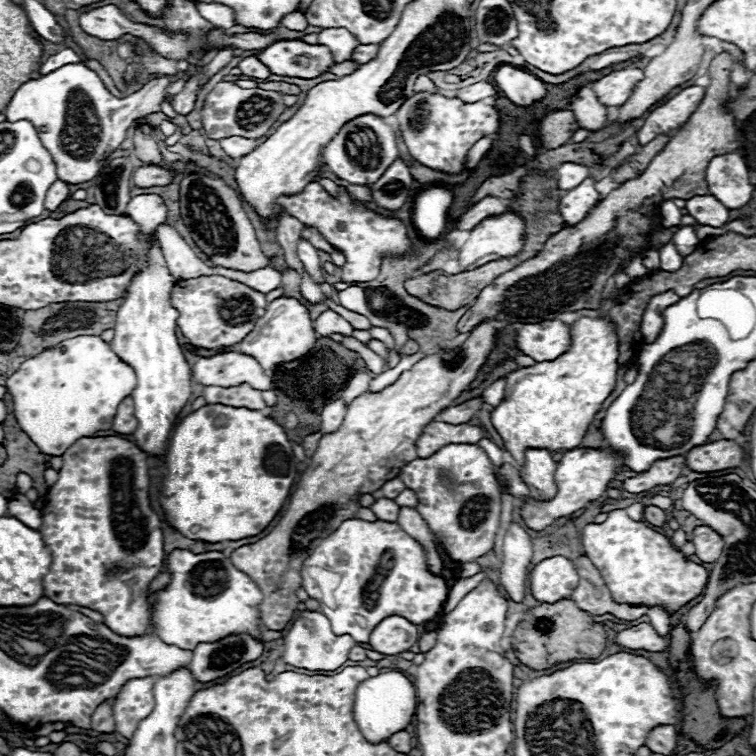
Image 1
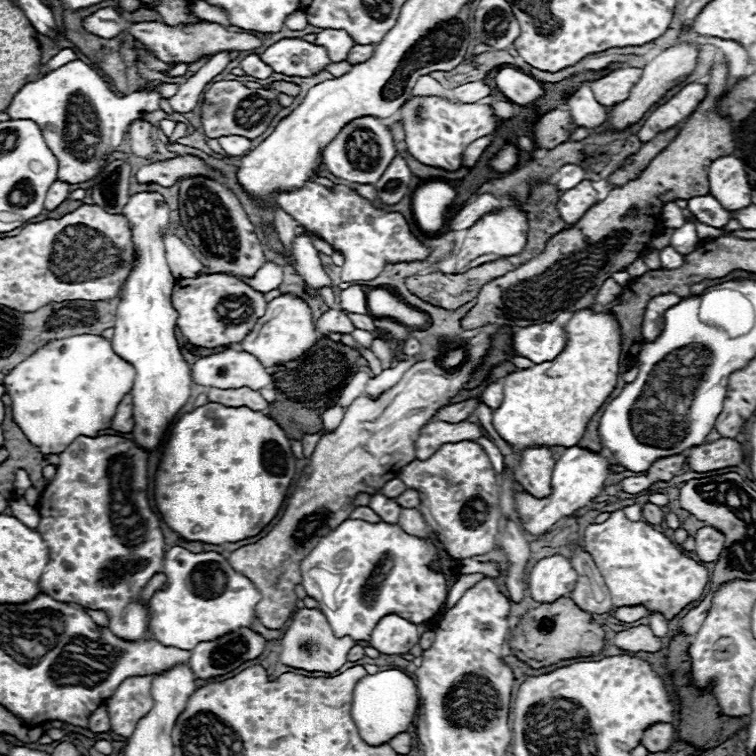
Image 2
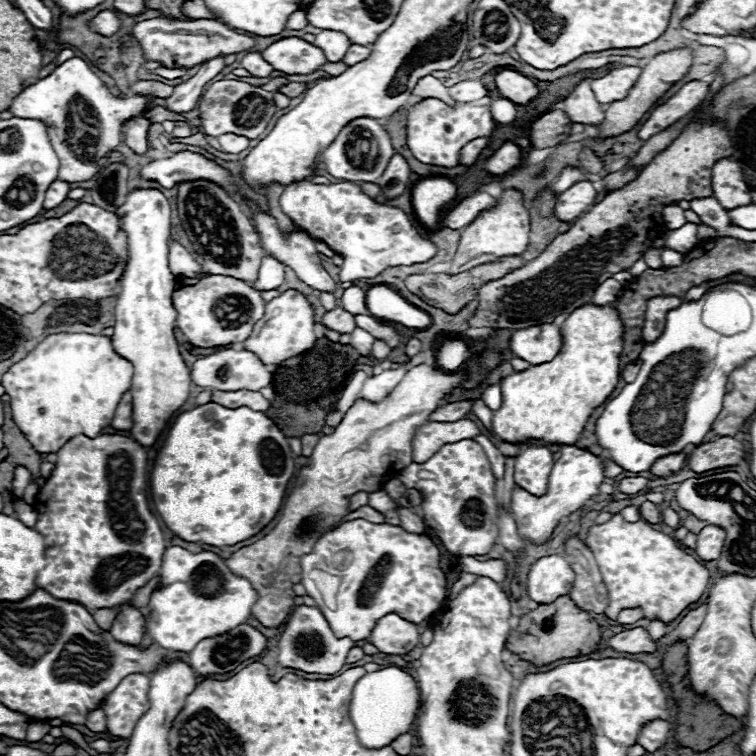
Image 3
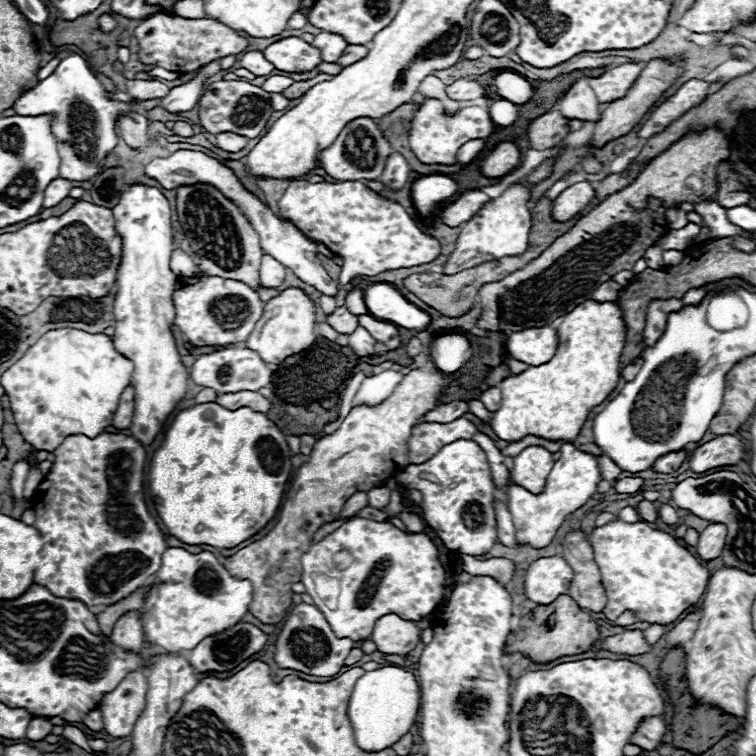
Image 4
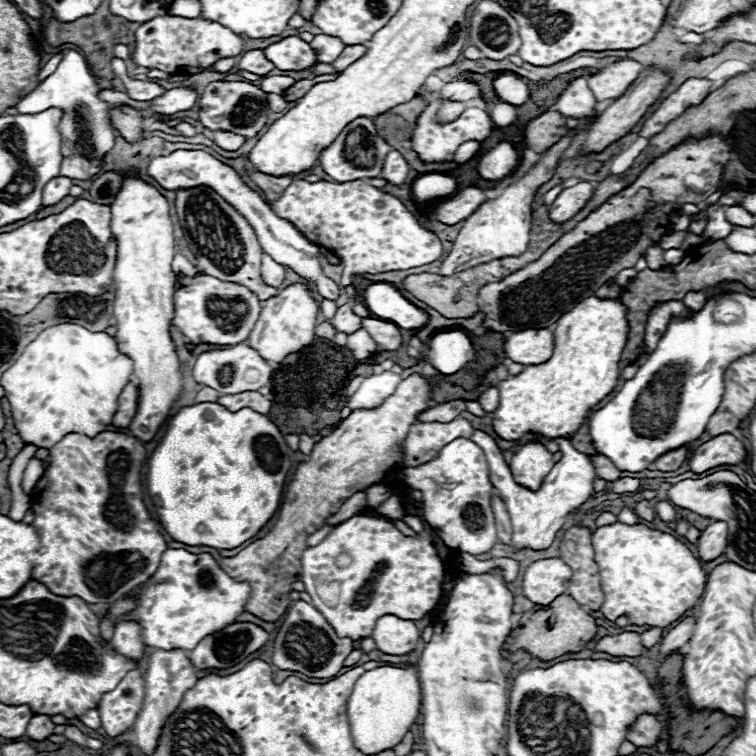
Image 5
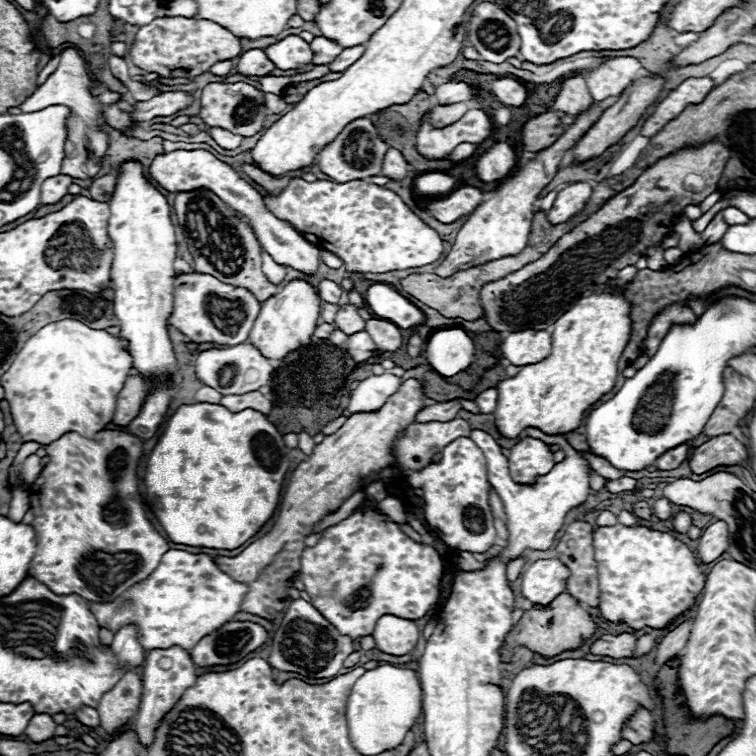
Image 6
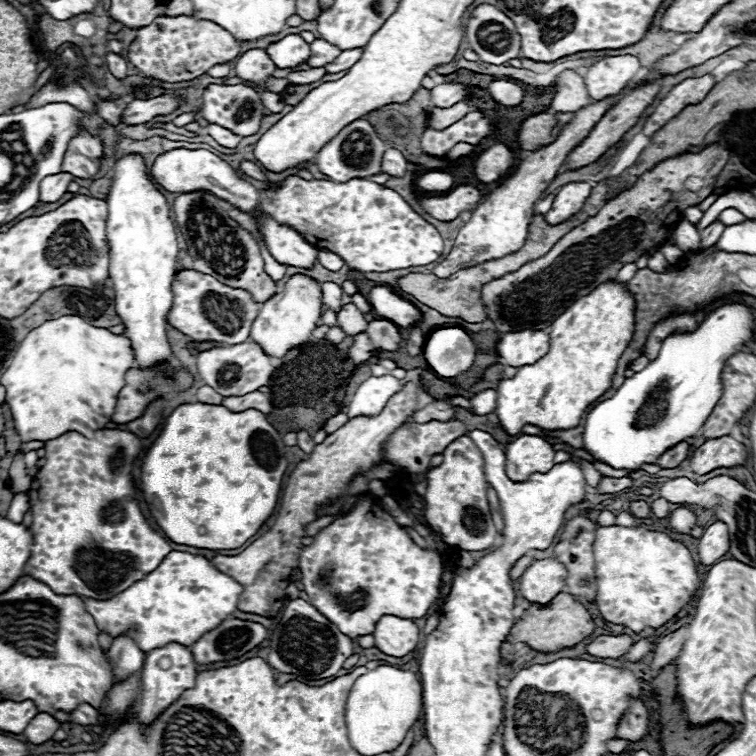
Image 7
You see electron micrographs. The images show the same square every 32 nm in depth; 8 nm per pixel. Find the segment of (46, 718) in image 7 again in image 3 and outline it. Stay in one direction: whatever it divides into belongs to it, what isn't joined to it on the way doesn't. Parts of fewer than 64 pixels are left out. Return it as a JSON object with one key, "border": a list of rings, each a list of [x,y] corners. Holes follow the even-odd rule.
{"border":[[[32,722],[30,726],[28,726],[28,740],[30,742],[38,742],[42,736],[46,736],[48,734],[48,722]]]}

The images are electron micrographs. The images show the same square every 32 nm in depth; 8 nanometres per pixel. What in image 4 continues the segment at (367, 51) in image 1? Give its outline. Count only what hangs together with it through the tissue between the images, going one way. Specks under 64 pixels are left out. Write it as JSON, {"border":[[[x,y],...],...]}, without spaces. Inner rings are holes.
{"border":[[[350,44],[350,46],[344,50],[344,54],[342,54],[342,58],[338,60],[338,64],[340,64],[340,66],[350,66],[350,64],[362,60],[362,56],[366,56],[366,52],[368,52],[366,46]]]}

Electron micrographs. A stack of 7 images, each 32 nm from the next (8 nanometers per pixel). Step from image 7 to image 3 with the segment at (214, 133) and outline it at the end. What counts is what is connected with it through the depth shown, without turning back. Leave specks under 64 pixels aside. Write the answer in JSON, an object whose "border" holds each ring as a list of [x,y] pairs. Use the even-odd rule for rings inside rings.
{"border":[[[222,134],[222,136],[218,136],[218,142],[220,142],[222,150],[228,152],[228,154],[240,154],[240,152],[246,150],[248,144],[250,144],[248,138],[236,136],[236,134]]]}

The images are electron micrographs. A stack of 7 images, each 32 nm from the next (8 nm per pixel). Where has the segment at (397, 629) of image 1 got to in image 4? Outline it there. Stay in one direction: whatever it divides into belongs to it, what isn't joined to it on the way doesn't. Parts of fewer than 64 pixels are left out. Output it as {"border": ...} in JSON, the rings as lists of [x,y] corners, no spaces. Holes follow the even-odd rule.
{"border":[[[386,614],[376,622],[370,640],[376,644],[378,652],[404,656],[420,642],[420,630],[410,620],[402,620],[396,614]]]}

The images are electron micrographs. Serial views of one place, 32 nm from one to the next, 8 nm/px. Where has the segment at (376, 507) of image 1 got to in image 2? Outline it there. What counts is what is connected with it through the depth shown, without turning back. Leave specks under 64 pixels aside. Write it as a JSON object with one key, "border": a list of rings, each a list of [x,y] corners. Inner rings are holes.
{"border":[[[376,494],[376,496],[372,496],[372,500],[370,500],[370,508],[372,508],[384,522],[390,522],[390,524],[396,524],[396,522],[398,522],[400,506],[398,506],[392,498],[386,498],[386,496],[382,496],[382,494]]]}

